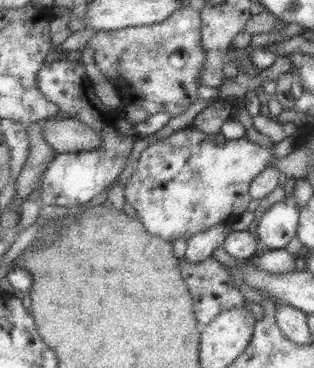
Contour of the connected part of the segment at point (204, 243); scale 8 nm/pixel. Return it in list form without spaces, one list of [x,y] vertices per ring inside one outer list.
[[[222,223],[189,237],[186,240],[187,244],[183,258],[188,263],[198,263],[206,259],[214,249],[221,247],[226,234],[230,231],[231,229],[228,229],[228,225],[223,225]]]

